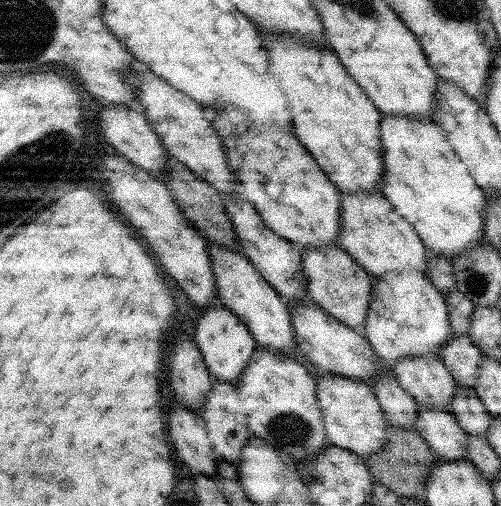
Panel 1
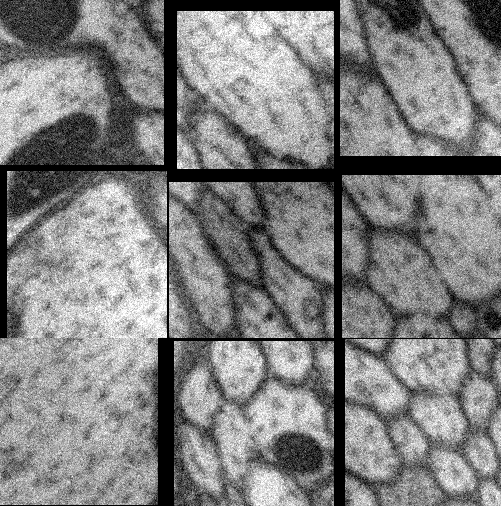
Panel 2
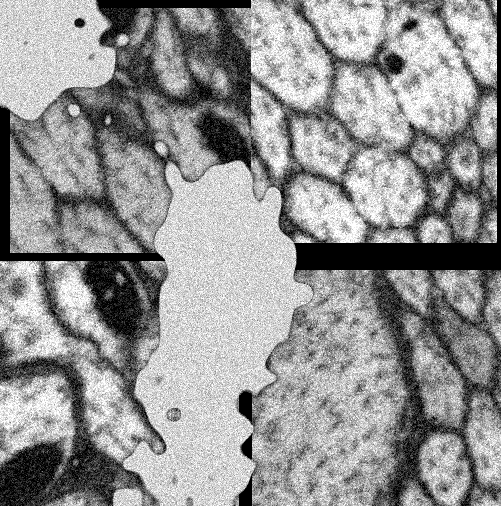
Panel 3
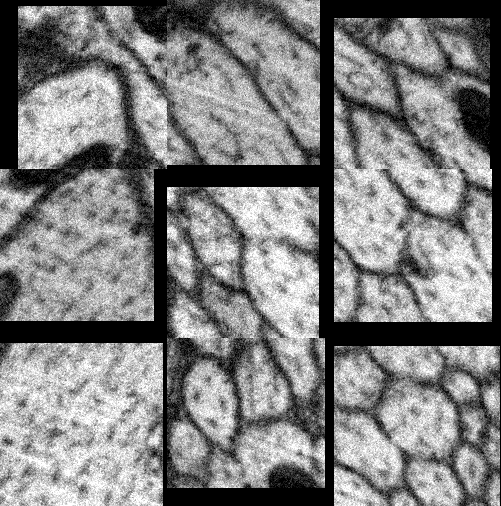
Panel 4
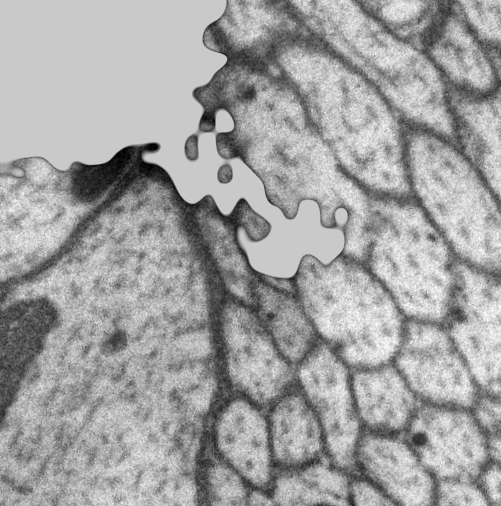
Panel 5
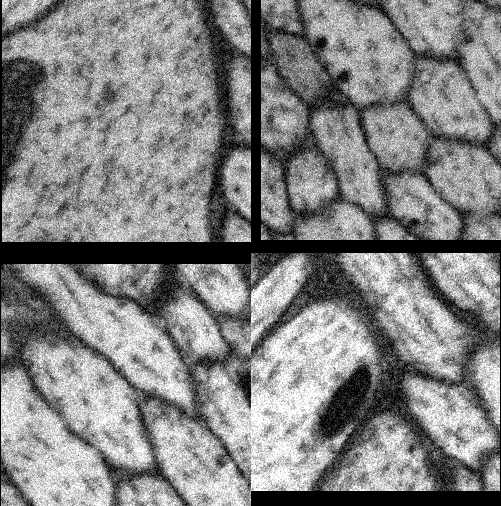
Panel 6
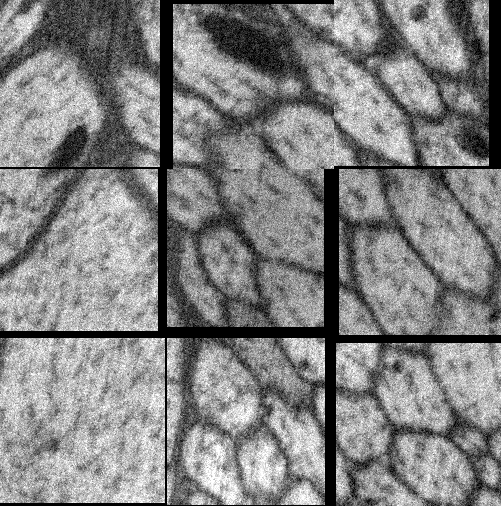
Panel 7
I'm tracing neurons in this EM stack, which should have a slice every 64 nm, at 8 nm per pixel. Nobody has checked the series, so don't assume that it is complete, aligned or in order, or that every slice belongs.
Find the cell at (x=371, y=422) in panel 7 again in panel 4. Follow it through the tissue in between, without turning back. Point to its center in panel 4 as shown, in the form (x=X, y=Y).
(x=357, y=382)

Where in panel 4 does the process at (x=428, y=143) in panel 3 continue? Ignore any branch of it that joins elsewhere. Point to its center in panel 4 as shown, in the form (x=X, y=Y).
(x=463, y=390)

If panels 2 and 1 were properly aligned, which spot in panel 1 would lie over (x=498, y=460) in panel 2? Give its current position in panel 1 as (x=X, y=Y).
(x=493, y=430)

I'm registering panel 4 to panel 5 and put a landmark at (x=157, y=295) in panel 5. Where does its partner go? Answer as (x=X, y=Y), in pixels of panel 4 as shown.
(x=119, y=267)

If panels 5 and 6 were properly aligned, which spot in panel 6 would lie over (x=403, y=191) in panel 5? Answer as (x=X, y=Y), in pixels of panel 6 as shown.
(x=132, y=447)

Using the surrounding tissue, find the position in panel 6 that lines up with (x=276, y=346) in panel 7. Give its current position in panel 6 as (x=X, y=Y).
(x=329, y=75)

